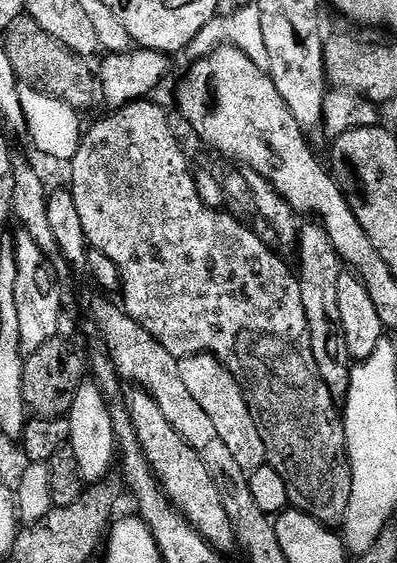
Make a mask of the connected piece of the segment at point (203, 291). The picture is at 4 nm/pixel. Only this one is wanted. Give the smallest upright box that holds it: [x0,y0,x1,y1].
[69,99,353,526]

